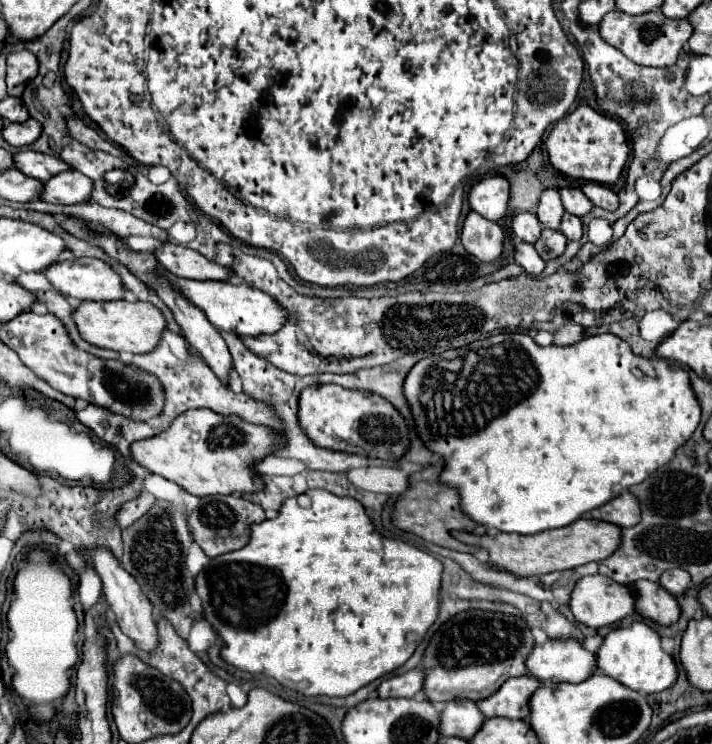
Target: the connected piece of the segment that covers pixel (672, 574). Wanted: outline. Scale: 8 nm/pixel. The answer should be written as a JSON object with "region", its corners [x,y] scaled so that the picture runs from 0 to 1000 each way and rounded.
{"region":[[[945,763],[945,766],[937,766],[937,769],[928,772],[926,785],[937,796],[942,796],[942,798],[951,801],[951,798],[959,798],[971,788],[971,774],[962,766],[956,766],[956,763]]]}

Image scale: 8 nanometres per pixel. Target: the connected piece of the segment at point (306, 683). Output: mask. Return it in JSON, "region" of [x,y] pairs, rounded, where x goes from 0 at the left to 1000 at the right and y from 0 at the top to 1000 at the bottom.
{"region":[[[428,661],[428,667],[431,667],[431,677],[426,677],[423,669],[406,669],[395,677],[389,696],[355,704],[353,723],[341,737],[296,750],[294,758],[277,774],[274,793],[285,809],[285,831],[299,841],[299,847],[313,860],[308,879],[319,892],[350,906],[369,906],[386,911],[395,922],[414,927],[426,935],[490,935],[504,925],[510,925],[513,919],[558,901],[583,876],[583,871],[600,852],[603,841],[614,831],[617,782],[619,782],[622,758],[605,745],[591,742],[588,737],[580,737],[563,726],[538,726],[527,715],[510,680],[496,669],[476,669],[465,661]]]}

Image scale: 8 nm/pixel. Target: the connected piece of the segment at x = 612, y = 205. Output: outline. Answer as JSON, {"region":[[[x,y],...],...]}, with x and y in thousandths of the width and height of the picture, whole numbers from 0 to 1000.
{"region":[[[824,245],[816,255],[822,258],[822,263],[836,277],[844,277],[850,282],[867,282],[869,280],[869,266],[855,250],[847,250],[847,247],[838,247],[838,245]]]}

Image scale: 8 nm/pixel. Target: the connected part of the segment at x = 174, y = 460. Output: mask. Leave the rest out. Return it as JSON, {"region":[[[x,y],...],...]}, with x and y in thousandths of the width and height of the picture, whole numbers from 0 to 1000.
{"region":[[[277,548],[251,556],[226,583],[187,594],[184,616],[209,634],[251,651],[260,661],[274,667],[358,661],[367,656],[367,645],[355,640],[350,626],[353,618],[383,610],[389,594],[381,594],[381,583],[386,581],[375,573],[347,570],[333,559],[310,559]]]}

